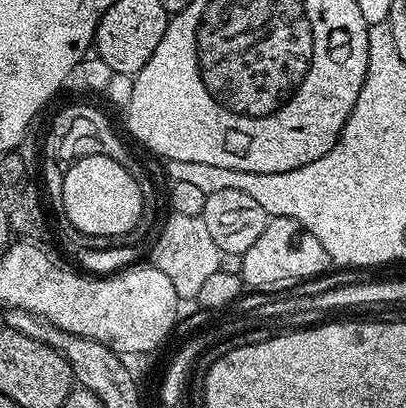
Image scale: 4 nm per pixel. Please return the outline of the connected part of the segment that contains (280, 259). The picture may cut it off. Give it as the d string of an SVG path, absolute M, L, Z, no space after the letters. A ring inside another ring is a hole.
M287 217L270 218L263 233L242 257L241 282L249 287L273 287L276 283L292 283L314 279L330 270L327 249L299 221Z

